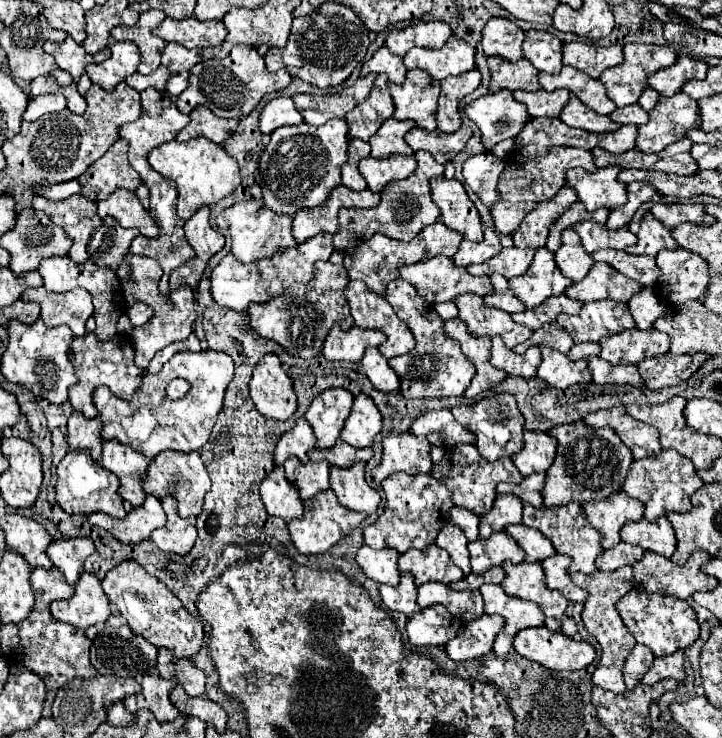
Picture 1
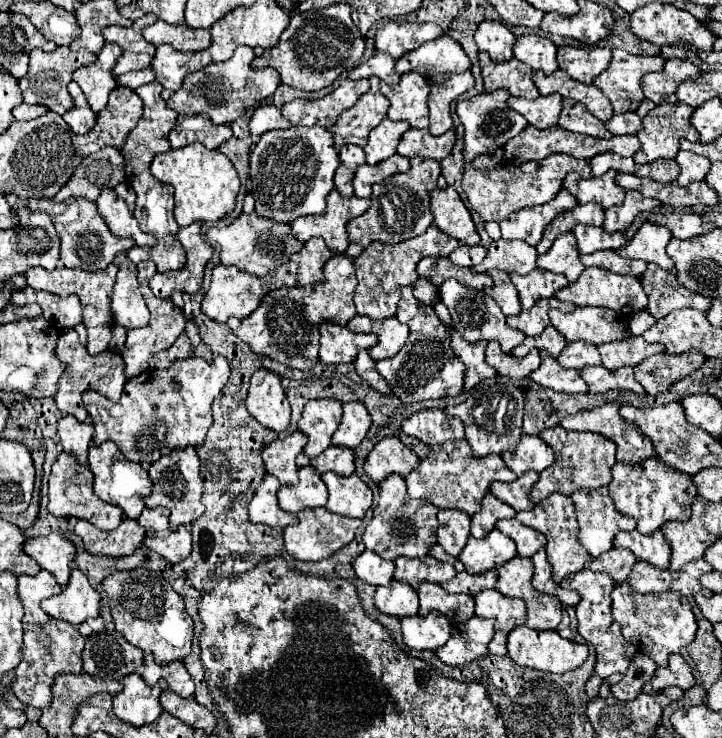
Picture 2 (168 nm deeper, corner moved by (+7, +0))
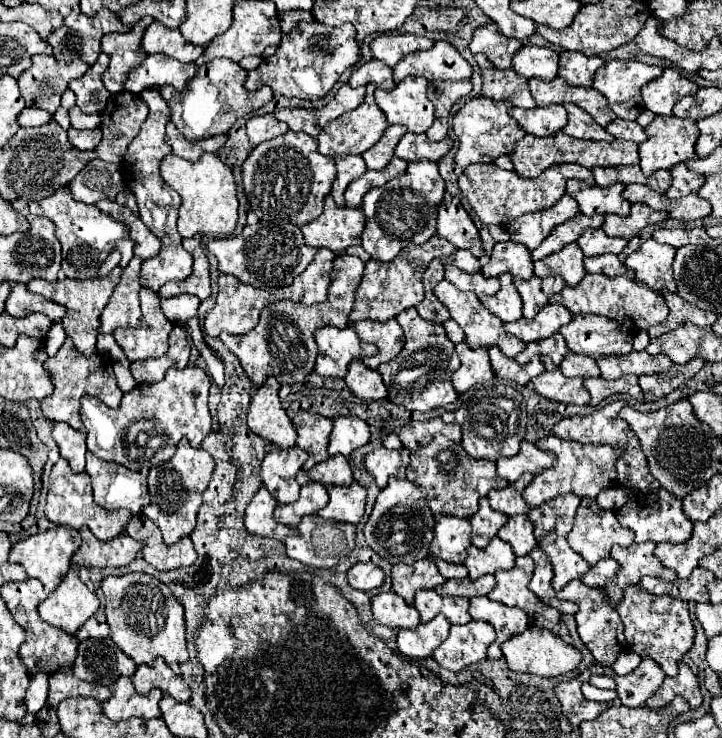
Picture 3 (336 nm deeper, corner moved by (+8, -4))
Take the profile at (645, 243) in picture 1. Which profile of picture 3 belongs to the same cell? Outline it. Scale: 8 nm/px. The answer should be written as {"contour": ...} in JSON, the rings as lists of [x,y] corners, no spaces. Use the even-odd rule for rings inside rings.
{"contour":[[[653,238],[645,240],[633,254],[625,258],[625,266],[633,268],[639,282],[645,282],[655,292],[667,288],[671,292],[677,292],[675,280],[673,280],[673,246],[661,246]]]}

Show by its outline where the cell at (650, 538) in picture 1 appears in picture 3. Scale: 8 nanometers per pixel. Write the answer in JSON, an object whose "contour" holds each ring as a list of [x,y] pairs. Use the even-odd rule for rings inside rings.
{"contour":[[[645,542],[645,544],[631,544],[627,548],[623,546],[613,546],[611,548],[611,558],[615,558],[619,564],[621,564],[621,572],[617,574],[615,582],[613,582],[613,588],[611,590],[611,584],[605,586],[605,594],[609,596],[611,604],[615,606],[621,598],[621,588],[625,586],[631,586],[631,584],[637,584],[641,576],[649,574],[649,576],[655,576],[655,578],[661,578],[661,580],[669,580],[673,582],[677,578],[677,574],[673,570],[667,570],[659,558],[655,558],[655,542]]]}

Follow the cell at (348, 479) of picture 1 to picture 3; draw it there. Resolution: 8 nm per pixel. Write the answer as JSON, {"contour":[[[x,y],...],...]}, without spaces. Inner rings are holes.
{"contour":[[[353,482],[351,486],[327,486],[327,492],[329,504],[319,510],[321,518],[351,524],[357,524],[363,518],[367,488]]]}

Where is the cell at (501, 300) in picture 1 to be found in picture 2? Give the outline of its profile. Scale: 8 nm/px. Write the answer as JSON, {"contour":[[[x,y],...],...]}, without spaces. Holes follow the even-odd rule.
{"contour":[[[490,270],[488,272],[494,280],[494,286],[488,288],[486,292],[498,302],[498,306],[502,308],[502,312],[506,316],[516,316],[520,314],[522,306],[518,300],[518,290],[514,288],[514,284],[510,282],[510,276],[504,270]]]}

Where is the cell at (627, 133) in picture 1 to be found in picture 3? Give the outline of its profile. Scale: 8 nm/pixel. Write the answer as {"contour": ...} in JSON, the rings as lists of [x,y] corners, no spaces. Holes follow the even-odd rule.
{"contour":[[[563,132],[551,134],[547,138],[539,138],[533,134],[525,134],[519,144],[515,144],[515,150],[511,152],[511,162],[515,166],[515,172],[525,178],[535,178],[539,176],[545,168],[553,164],[565,164],[565,162],[575,162],[585,168],[593,166],[619,166],[619,164],[637,164],[639,154],[637,154],[637,144],[635,142],[625,142],[625,140],[615,140],[615,142],[591,142],[591,140],[579,140],[571,138]]]}

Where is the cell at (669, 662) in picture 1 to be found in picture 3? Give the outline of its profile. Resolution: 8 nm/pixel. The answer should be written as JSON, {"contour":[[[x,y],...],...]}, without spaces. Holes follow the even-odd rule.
{"contour":[[[679,662],[679,674],[675,678],[665,678],[661,688],[645,702],[645,706],[661,708],[669,704],[673,696],[683,696],[691,708],[697,708],[703,700],[699,694],[699,680],[685,662]]]}

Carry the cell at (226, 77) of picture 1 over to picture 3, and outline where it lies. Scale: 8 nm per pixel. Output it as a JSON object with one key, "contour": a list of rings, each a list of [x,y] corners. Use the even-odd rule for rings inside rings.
{"contour":[[[227,58],[211,60],[207,66],[203,66],[195,78],[189,80],[187,88],[183,92],[177,92],[171,86],[161,88],[161,96],[171,106],[171,122],[177,126],[177,130],[187,140],[203,140],[215,134],[225,134],[237,118],[245,114],[253,114],[257,108],[271,102],[273,92],[271,88],[263,86],[257,92],[245,90],[245,78],[247,70],[241,68],[237,62],[231,62]]]}

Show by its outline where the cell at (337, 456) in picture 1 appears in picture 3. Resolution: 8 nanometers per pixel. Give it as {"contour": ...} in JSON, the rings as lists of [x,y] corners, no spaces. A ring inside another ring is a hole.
{"contour":[[[335,454],[319,464],[315,464],[309,472],[305,470],[299,470],[297,474],[297,482],[303,486],[307,482],[321,482],[321,484],[341,484],[341,486],[349,486],[353,482],[353,474],[351,474],[351,468],[349,468],[349,462],[347,458]]]}

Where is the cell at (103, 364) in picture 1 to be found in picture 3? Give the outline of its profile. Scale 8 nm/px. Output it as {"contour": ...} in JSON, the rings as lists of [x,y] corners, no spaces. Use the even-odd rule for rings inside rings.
{"contour":[[[71,338],[65,340],[65,344],[59,348],[59,352],[49,358],[45,362],[45,368],[53,374],[53,394],[41,400],[41,410],[45,414],[45,418],[53,420],[53,422],[67,422],[69,426],[77,428],[77,412],[79,412],[79,400],[83,394],[91,394],[97,396],[99,400],[103,400],[107,406],[117,408],[121,402],[123,392],[119,390],[117,382],[115,382],[115,374],[113,374],[113,366],[107,358],[93,354],[89,358],[85,358],[75,344],[71,342]]]}

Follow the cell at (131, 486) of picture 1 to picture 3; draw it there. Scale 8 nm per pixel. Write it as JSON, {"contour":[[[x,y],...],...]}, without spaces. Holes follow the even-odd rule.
{"contour":[[[87,452],[85,472],[91,476],[95,502],[105,510],[127,508],[133,514],[141,514],[143,506],[151,502],[151,494],[147,494],[147,474],[139,470],[103,462]]]}

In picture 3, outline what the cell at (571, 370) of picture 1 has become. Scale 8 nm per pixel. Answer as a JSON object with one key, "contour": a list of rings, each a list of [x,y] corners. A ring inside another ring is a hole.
{"contour":[[[541,356],[541,362],[545,366],[545,372],[531,380],[531,388],[543,394],[545,398],[551,398],[555,402],[565,404],[589,404],[587,388],[583,386],[581,378],[567,378],[561,374],[561,370],[551,362],[551,358]]]}

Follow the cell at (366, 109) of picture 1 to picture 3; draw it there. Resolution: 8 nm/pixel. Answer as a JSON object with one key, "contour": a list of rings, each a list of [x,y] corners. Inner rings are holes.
{"contour":[[[367,84],[365,102],[363,102],[359,108],[355,108],[355,110],[343,114],[343,116],[339,116],[337,120],[331,120],[331,122],[321,130],[321,134],[317,136],[317,140],[319,140],[319,152],[323,152],[323,156],[333,156],[333,158],[337,158],[337,156],[345,156],[345,154],[363,154],[365,150],[369,150],[369,148],[383,136],[383,132],[385,132],[385,128],[387,128],[389,124],[387,124],[387,120],[385,120],[383,110],[381,110],[381,108],[375,104],[375,100],[373,100],[375,88],[377,88],[375,84]]]}

